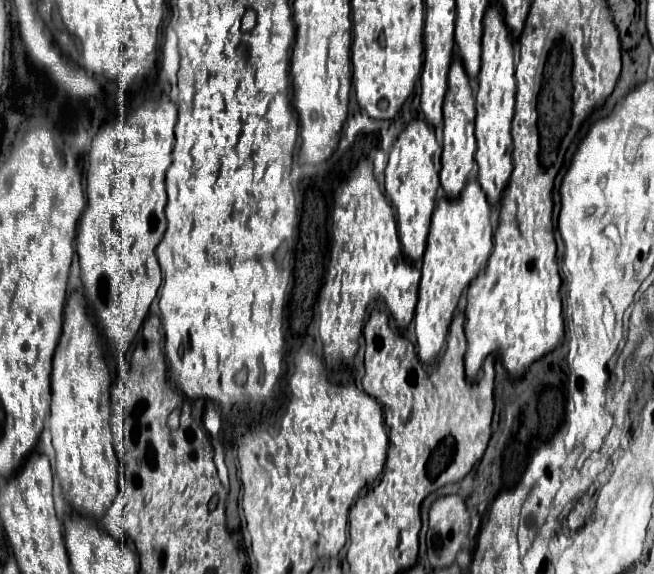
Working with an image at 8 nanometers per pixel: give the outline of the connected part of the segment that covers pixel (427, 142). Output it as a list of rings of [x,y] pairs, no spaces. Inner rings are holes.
[[[414,119],[398,135],[398,139],[392,145],[392,151],[388,155],[384,187],[386,187],[386,195],[388,195],[390,203],[396,209],[396,223],[398,223],[402,251],[406,251],[406,257],[410,261],[420,259],[426,249],[430,217],[432,217],[432,209],[436,203],[440,153],[442,153],[442,147],[436,141],[434,127],[422,119]]]

